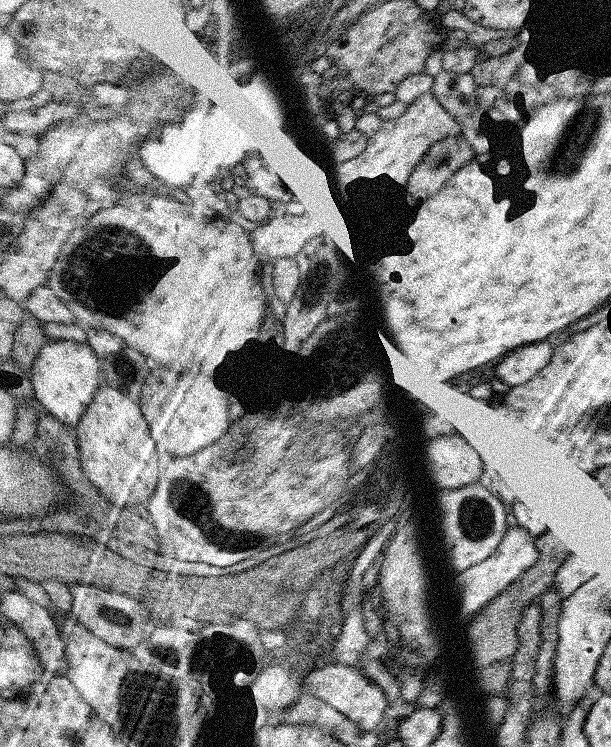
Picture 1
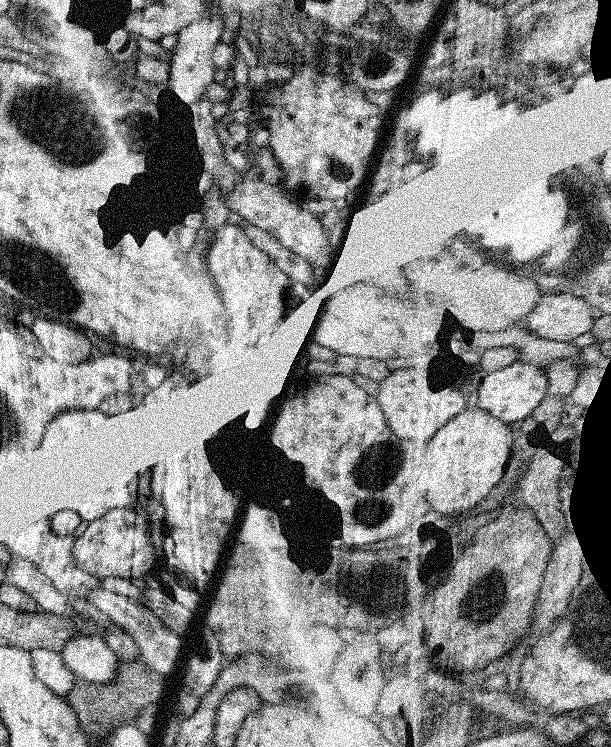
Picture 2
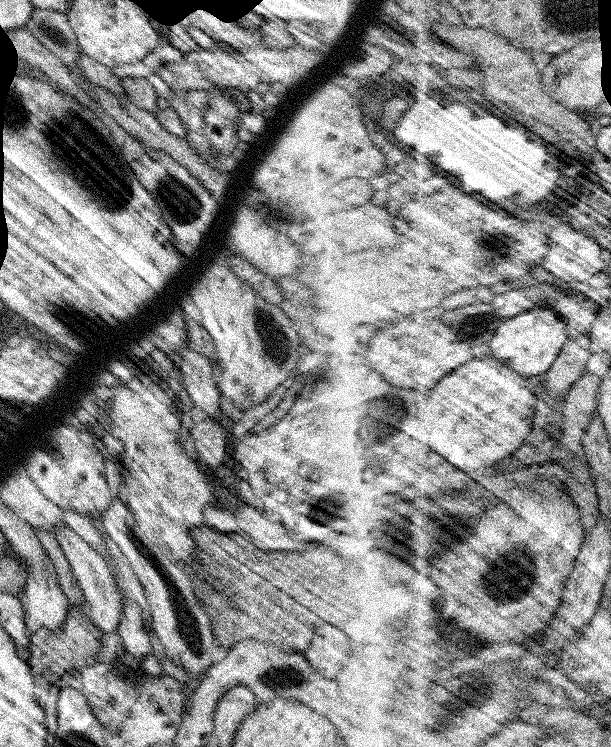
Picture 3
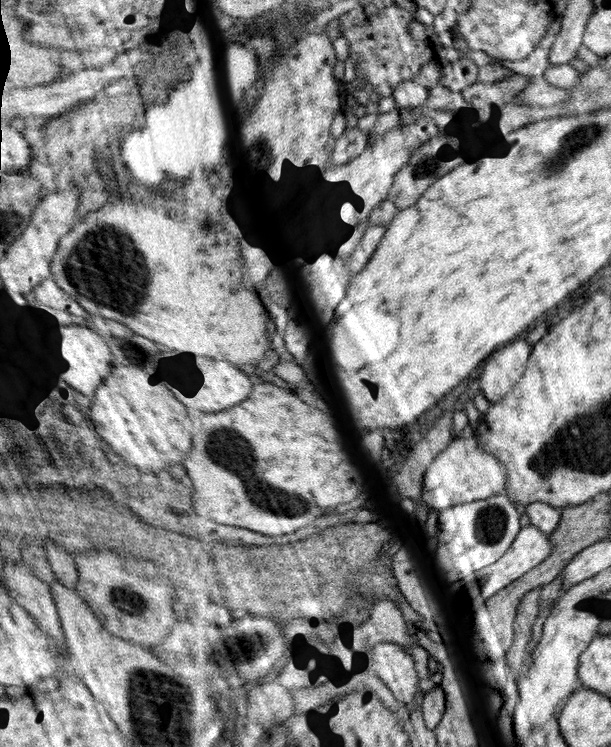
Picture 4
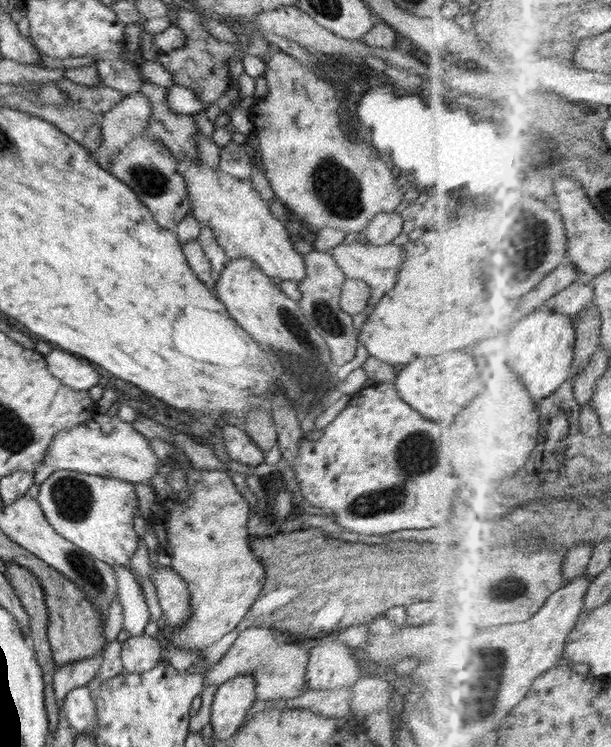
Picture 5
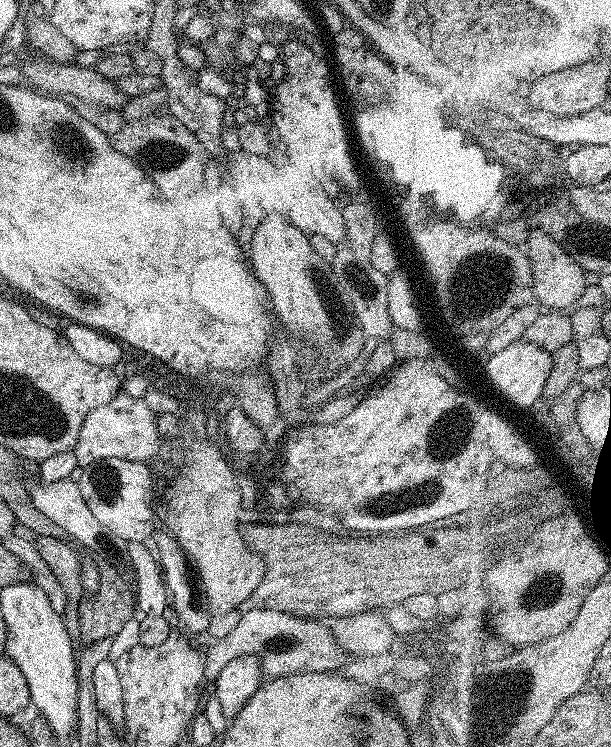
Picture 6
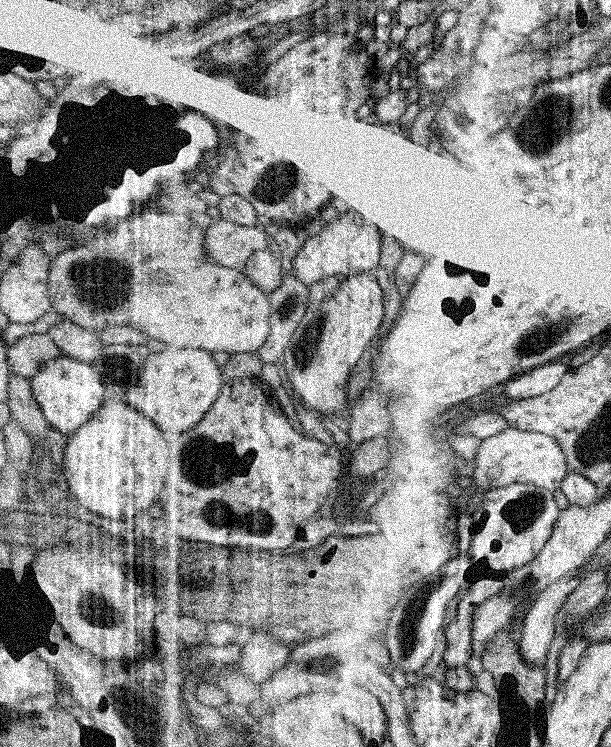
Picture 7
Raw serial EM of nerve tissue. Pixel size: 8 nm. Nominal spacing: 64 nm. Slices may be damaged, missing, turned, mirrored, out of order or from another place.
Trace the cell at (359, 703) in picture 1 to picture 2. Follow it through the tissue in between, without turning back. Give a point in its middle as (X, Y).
(238, 703)

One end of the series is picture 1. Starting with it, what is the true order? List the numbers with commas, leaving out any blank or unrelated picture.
1, 4, 5, 6, 7, 3, 2

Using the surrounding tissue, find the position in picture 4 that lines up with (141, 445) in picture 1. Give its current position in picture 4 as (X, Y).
(168, 405)

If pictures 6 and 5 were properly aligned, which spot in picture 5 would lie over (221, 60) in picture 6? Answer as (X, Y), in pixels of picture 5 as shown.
(197, 74)

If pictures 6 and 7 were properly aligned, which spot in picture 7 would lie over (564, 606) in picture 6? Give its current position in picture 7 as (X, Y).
(78, 626)

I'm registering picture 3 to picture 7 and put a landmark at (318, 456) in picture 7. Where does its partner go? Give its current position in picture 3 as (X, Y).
(257, 444)

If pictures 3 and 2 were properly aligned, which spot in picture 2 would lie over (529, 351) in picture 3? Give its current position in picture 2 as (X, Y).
(511, 400)

